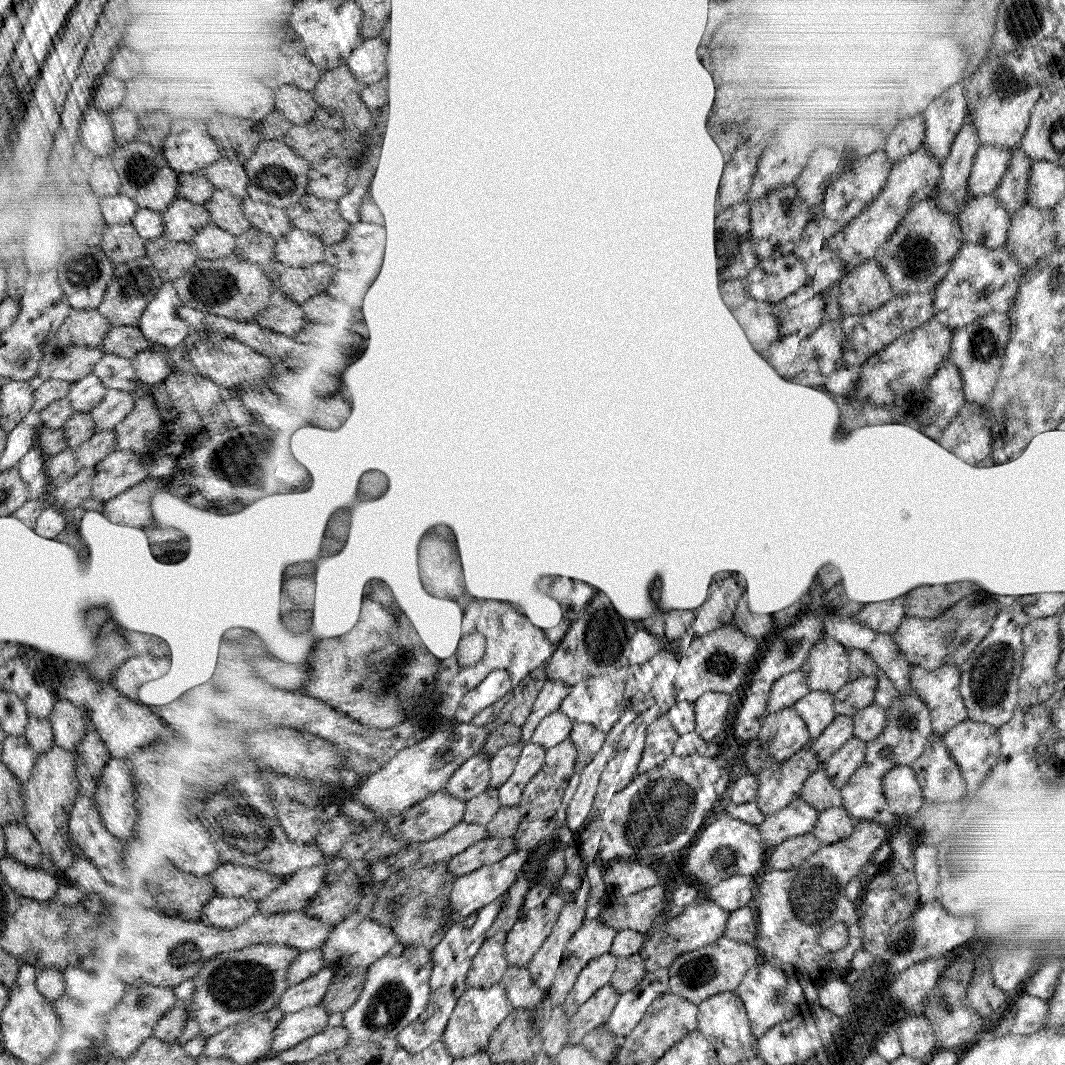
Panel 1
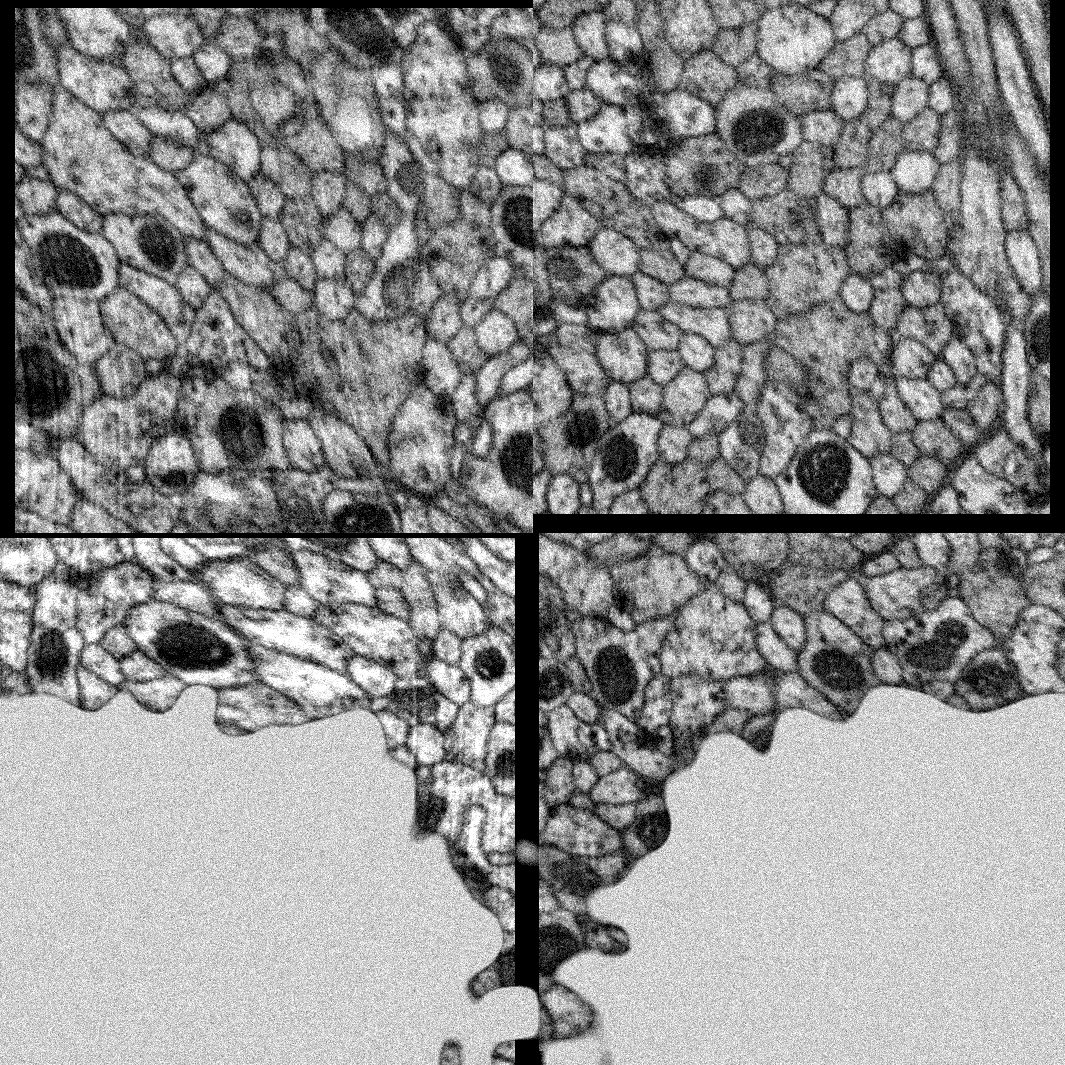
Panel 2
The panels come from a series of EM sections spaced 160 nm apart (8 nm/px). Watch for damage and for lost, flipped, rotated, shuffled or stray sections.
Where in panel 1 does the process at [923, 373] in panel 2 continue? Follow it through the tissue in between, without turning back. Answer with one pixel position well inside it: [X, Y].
[117, 373]

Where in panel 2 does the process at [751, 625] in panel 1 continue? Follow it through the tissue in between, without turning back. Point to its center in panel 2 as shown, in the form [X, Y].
[239, 583]

